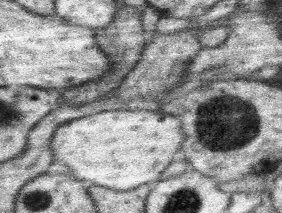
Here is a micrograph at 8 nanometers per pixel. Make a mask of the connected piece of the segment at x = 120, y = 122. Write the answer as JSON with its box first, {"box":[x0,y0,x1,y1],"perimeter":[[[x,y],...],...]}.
{"box":[49,110,185,191],"perimeter":[[[159,110],[103,111],[59,126],[49,147],[53,150],[53,161],[67,165],[77,181],[115,191],[157,182],[185,142],[181,118]]]}

